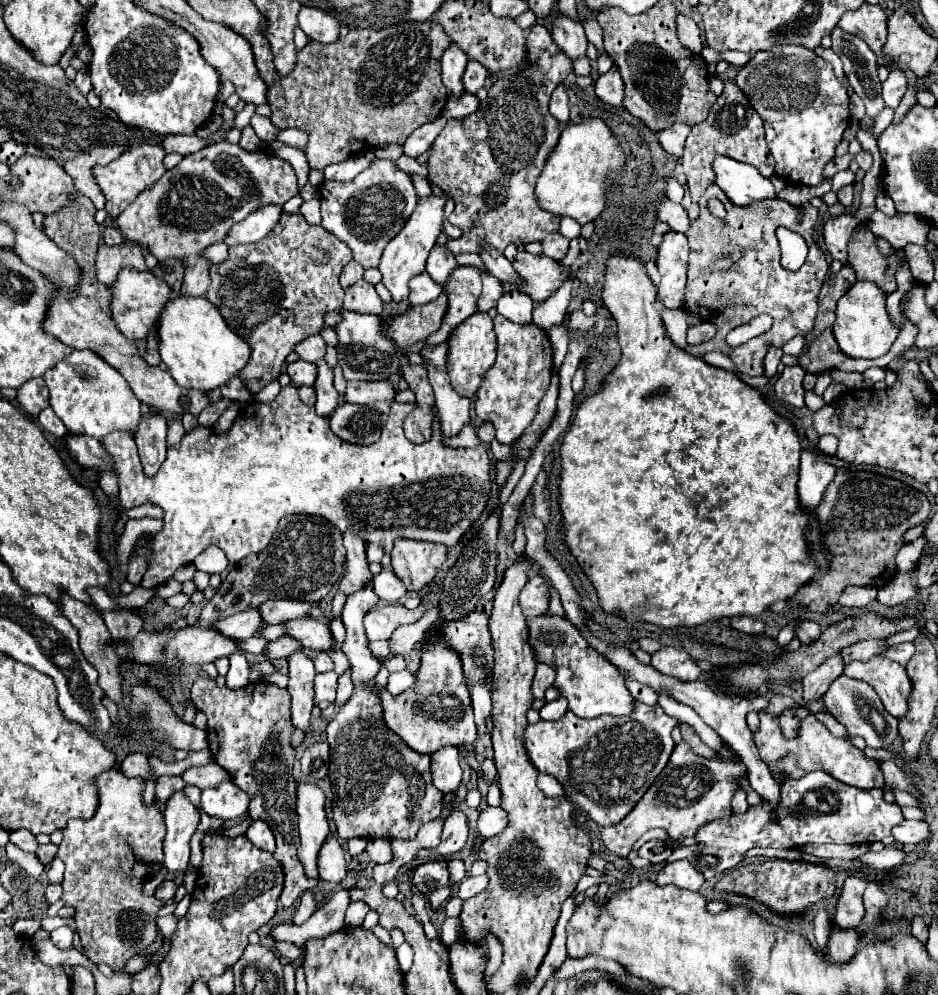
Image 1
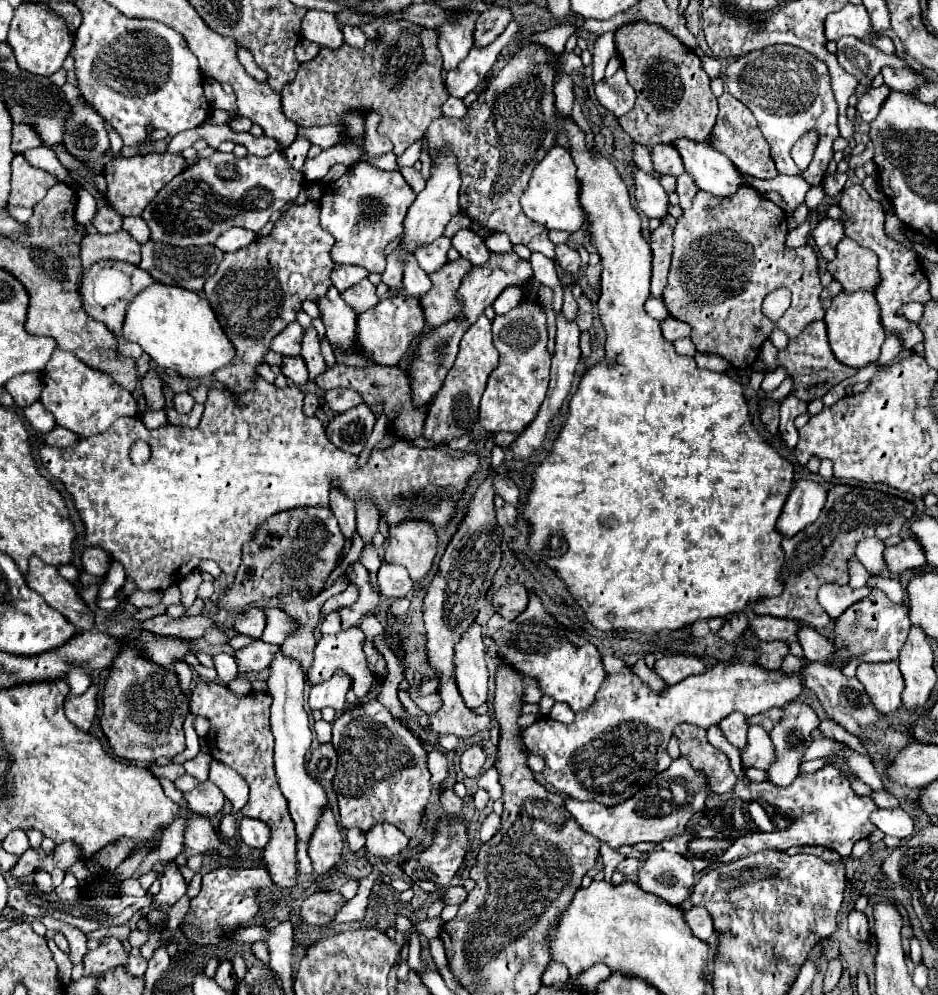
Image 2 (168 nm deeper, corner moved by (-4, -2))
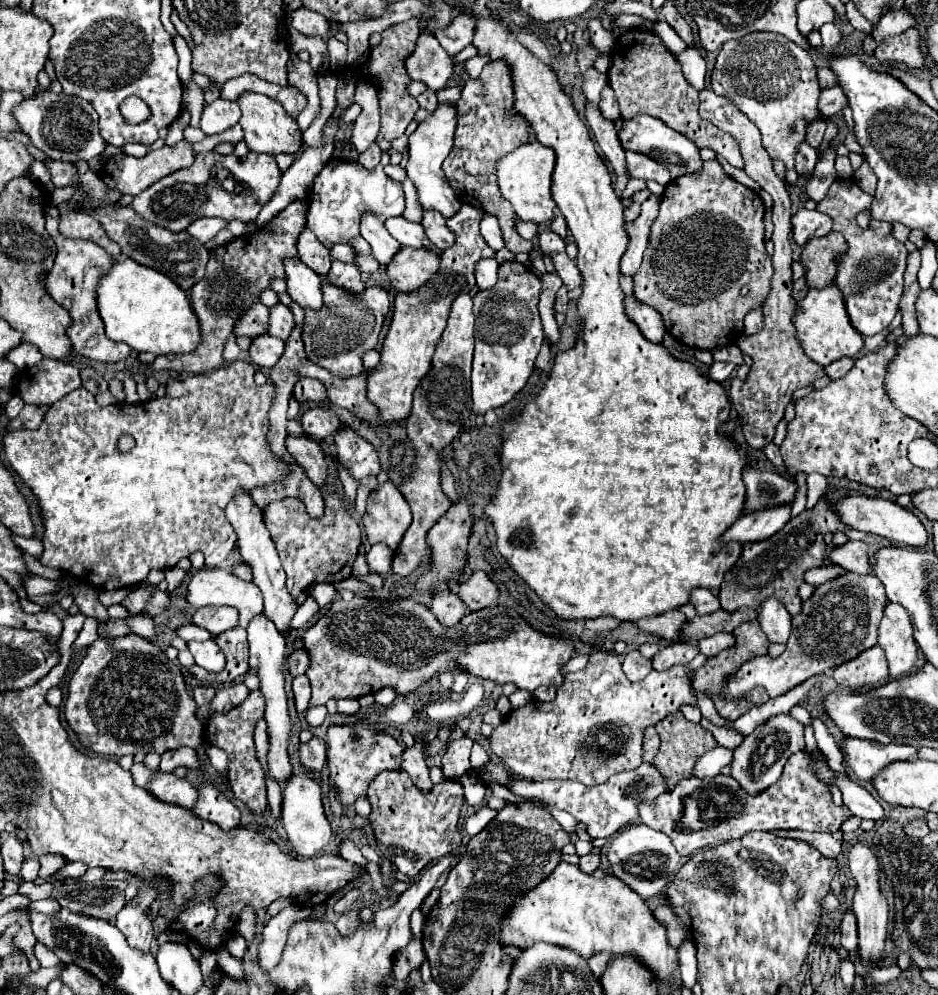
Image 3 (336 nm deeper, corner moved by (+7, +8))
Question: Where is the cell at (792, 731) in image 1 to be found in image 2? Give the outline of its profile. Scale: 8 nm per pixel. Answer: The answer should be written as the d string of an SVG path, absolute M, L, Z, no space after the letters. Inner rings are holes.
M790 702L782 720L772 728L770 738L776 748L776 762L768 770L768 778L778 786L788 786L798 776L804 750L812 744L810 732L818 728L820 718L806 702Z

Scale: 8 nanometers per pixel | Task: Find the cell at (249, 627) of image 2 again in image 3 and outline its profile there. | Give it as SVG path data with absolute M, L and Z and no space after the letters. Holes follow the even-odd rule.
M205 606L191 616L191 624L205 628L213 636L237 626L239 614L229 606Z

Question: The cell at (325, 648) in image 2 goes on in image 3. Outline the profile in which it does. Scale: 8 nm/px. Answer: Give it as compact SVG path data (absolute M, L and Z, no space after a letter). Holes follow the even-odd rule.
M297 648L289 658L287 658L287 672L291 676L299 676L305 674L305 670L309 668L309 656L303 648Z

